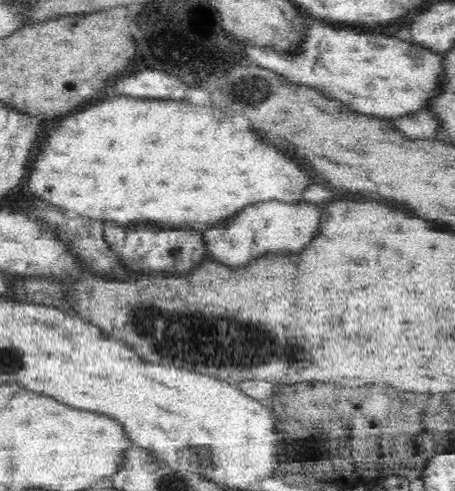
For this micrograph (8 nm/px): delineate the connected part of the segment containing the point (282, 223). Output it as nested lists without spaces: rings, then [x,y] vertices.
[[[266,201],[262,205],[246,207],[238,217],[230,219],[226,227],[214,227],[206,231],[206,245],[210,255],[226,265],[246,265],[262,255],[276,253],[302,253],[310,241],[320,233],[322,225],[322,207],[302,203],[302,205],[286,205],[278,201]]]

